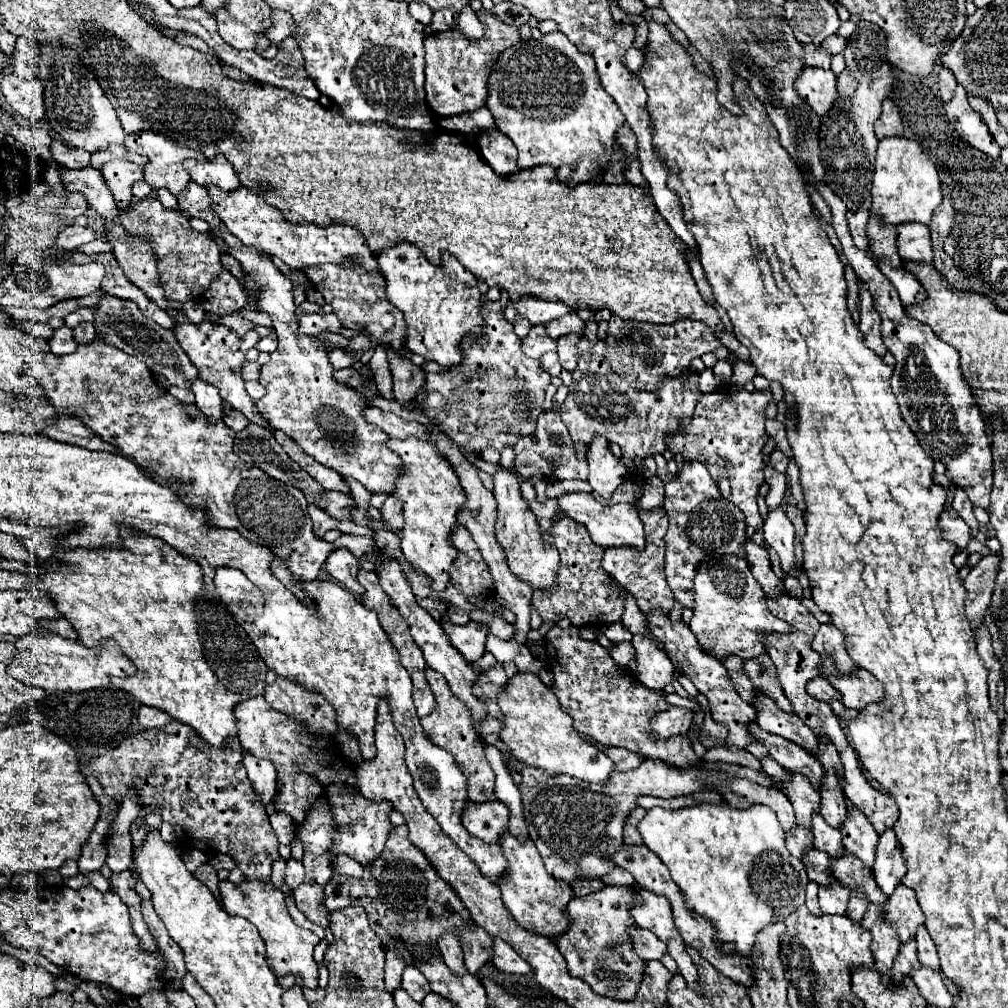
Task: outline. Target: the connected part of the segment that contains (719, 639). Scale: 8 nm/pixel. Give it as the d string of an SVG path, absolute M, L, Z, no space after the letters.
M738 556L704 560L698 566L694 578L694 602L694 616L688 626L696 634L700 646L718 660L730 656L740 656L742 660L758 658L760 654L766 654L764 638L770 634L792 632L788 622L776 618L768 610L764 590L760 590L760 584L752 578L748 562Z

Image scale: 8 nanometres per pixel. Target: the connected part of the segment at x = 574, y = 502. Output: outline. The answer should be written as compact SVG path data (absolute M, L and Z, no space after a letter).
M574 492L574 494L564 494L558 498L560 502L560 510L556 512L556 518L572 518L578 524L584 524L590 538L594 540L594 544L606 548L620 548L620 546L628 546L628 548L636 548L636 550L644 550L646 546L646 538L644 538L644 526L642 520L638 516L636 504L614 504L614 506L604 506L600 504L592 494L584 494L584 492Z

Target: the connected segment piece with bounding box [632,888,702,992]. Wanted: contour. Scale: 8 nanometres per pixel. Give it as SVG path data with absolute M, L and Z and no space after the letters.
M638 888L638 892L644 898L644 906L632 908L632 916L634 916L636 924L640 928L646 928L646 930L654 932L660 940L666 942L668 954L676 960L676 964L680 968L680 974L684 976L686 984L692 990L702 992L702 988L700 988L700 976L696 974L698 970L696 970L692 958L686 952L684 940L680 938L680 934L674 928L670 902L666 898L662 898L662 896L656 896L656 894L648 892L648 890L642 890L642 888Z

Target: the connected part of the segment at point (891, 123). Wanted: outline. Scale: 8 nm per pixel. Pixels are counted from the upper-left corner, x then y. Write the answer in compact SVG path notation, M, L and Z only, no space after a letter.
M884 100L882 104L882 116L876 122L876 138L888 138L888 136L902 136L904 134L904 124L900 118L900 112L892 100Z

